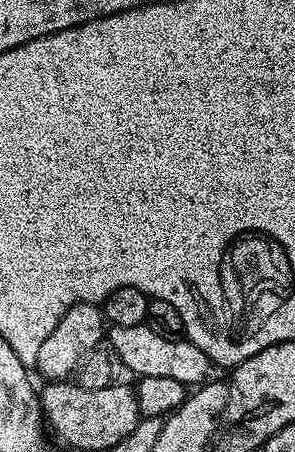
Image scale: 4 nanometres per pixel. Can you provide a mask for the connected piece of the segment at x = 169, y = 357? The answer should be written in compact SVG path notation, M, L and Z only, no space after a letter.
M147 323L140 326L111 327L108 332L108 346L118 357L119 365L125 371L127 368L134 372L135 377L176 378L176 382L181 384L198 386L211 375L210 359L198 346L192 346L192 342L185 338L156 334Z

